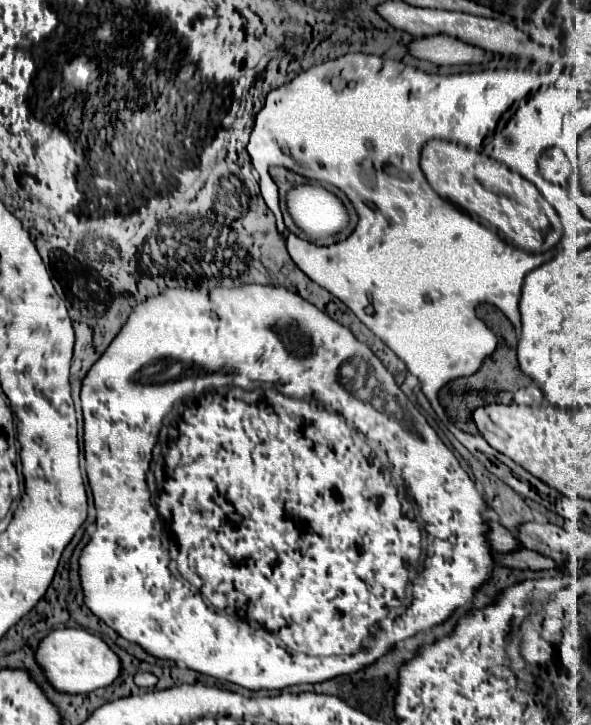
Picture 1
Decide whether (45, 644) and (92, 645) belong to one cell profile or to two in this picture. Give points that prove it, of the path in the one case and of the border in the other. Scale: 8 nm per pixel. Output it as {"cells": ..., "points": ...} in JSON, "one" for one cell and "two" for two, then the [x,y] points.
{"cells":"one","points":[[51,651]]}

